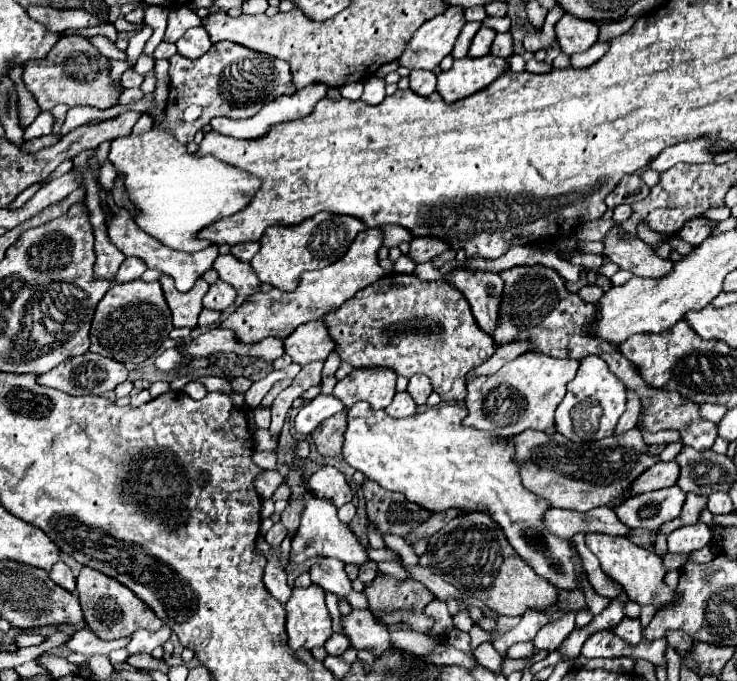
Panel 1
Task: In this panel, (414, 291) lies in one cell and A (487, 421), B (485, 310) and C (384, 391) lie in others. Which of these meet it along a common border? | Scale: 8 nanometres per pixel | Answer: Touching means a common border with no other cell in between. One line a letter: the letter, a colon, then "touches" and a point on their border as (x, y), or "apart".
A: touches (466, 390)
B: touches (469, 306)
C: touches (378, 367)

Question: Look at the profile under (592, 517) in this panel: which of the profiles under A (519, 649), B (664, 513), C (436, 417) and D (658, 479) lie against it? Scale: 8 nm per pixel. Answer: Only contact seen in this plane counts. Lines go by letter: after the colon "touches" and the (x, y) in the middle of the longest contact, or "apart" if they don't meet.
A: apart
B: touches (620, 520)
C: touches (549, 531)
D: apart

